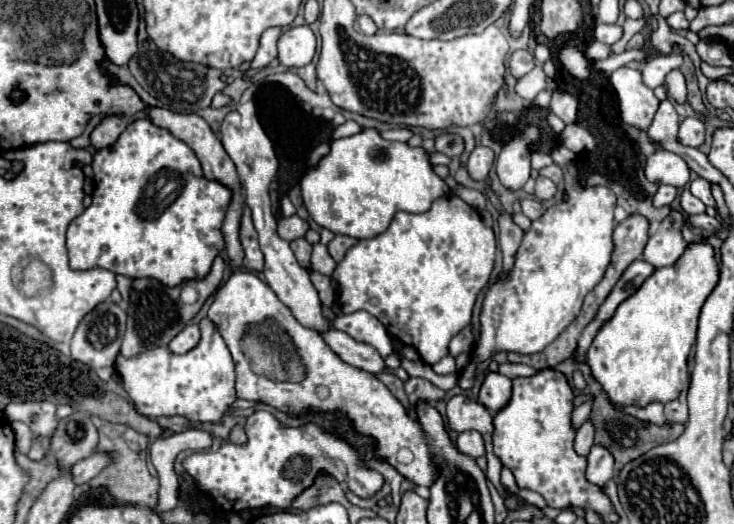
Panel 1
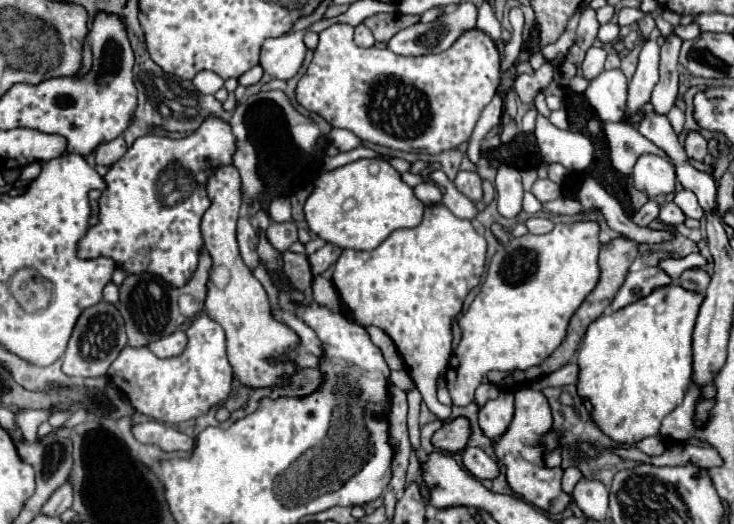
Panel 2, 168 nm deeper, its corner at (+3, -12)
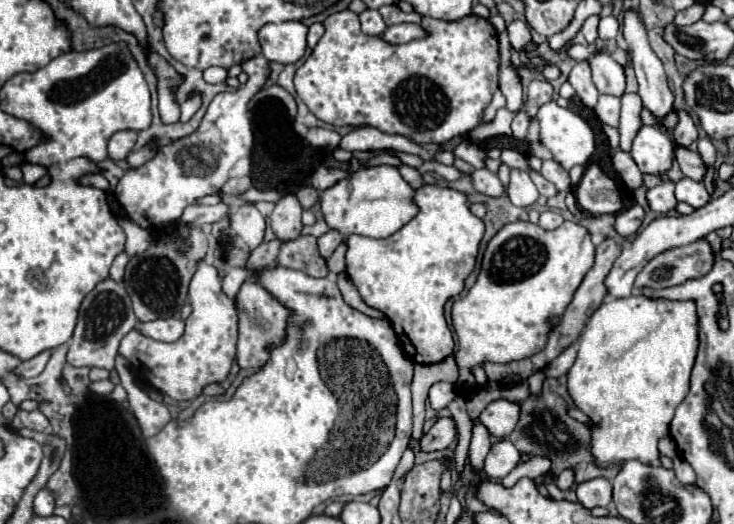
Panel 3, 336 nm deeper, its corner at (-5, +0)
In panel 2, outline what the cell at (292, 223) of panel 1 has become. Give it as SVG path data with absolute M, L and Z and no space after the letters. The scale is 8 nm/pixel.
M271 222L271 226L267 228L267 238L275 250L285 252L293 242L297 242L297 226L295 222L285 222L285 224Z

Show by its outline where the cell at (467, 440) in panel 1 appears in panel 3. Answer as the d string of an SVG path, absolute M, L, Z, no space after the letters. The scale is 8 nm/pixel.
M501 440L491 448L483 470L489 478L501 480L519 464L519 460L521 460L521 454L517 452L517 448L509 440Z

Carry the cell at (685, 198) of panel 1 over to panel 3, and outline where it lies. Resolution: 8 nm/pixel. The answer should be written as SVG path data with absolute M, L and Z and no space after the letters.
M661 182L659 186L649 188L647 190L649 208L655 210L655 212L659 212L659 214L671 212L675 208L675 204L677 204L677 198L673 196L673 188L675 188L673 182Z

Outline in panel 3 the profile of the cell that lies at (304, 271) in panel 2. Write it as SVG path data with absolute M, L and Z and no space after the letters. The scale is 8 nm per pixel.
M299 236L295 240L283 242L277 254L277 264L293 270L301 270L309 276L323 278L329 274L329 268L323 260L323 256L317 250L317 238L315 236Z

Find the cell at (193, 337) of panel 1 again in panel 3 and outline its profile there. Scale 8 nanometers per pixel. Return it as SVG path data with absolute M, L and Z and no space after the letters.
M159 318L149 322L139 322L137 328L143 336L149 336L153 340L173 342L181 338L181 332L185 330L185 322L181 318Z

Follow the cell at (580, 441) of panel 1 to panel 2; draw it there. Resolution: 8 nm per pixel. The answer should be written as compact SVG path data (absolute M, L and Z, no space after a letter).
M567 468L563 474L563 488L565 492L571 492L575 488L575 484L581 480L581 470L579 468Z

